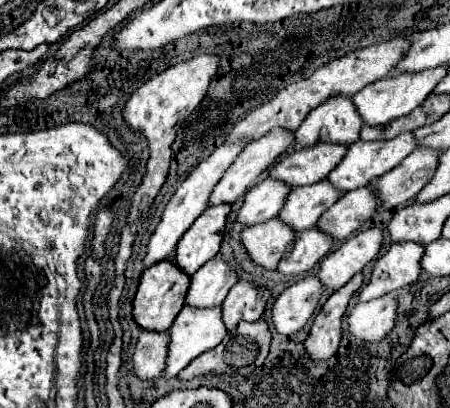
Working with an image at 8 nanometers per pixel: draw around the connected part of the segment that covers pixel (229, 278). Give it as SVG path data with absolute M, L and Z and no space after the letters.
M215 256L207 264L203 264L201 270L191 278L185 302L197 308L221 306L221 302L237 282L237 268L225 262L221 256Z

